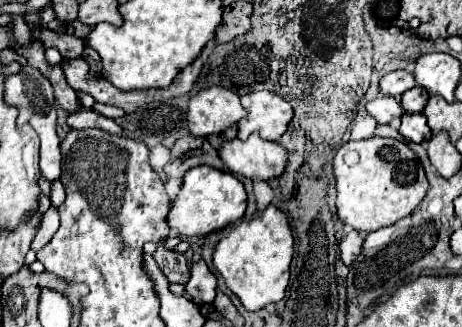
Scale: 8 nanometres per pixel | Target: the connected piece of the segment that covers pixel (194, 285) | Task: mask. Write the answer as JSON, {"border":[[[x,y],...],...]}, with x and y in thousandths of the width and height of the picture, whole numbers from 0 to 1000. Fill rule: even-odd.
{"border":[[[442,792],[424,798],[411,823],[411,859],[403,865],[403,896],[420,927],[459,927],[468,902],[468,841],[450,823]]]}

